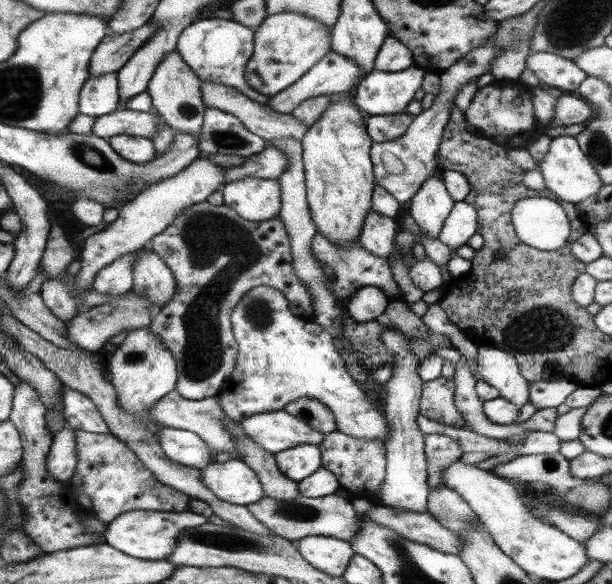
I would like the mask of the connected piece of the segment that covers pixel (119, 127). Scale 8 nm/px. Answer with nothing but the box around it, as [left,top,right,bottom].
[92,108,158,139]

